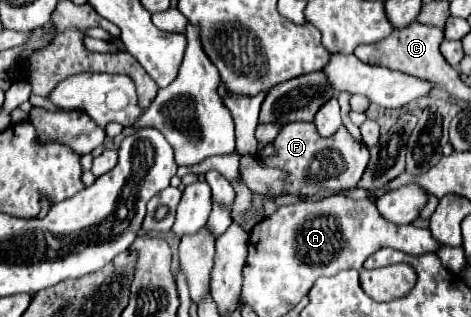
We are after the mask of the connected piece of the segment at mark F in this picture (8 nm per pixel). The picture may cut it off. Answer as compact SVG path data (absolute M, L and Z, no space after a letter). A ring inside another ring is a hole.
M290 122L280 128L272 144L276 152L268 158L260 158L260 162L262 166L282 170L286 174L286 190L298 198L312 198L320 190L344 192L344 190L356 188L370 158L368 146L362 142L356 142L352 134L346 130L346 126L340 126L338 134L332 134L330 138L322 138L314 122ZM314 160L320 162L318 178L310 176L310 166Z

